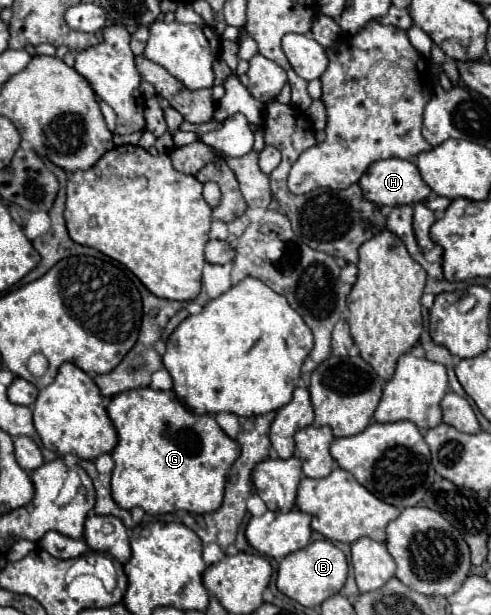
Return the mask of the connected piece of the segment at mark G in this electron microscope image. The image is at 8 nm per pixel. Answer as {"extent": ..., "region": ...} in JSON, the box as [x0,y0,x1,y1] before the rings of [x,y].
{"extent":[107,388,239,514],"region":[[[153,388],[127,390],[113,396],[107,414],[119,436],[119,442],[111,452],[115,460],[111,490],[113,500],[121,508],[131,510],[135,506],[141,506],[147,514],[167,514],[173,510],[209,514],[221,506],[225,478],[231,464],[239,456],[239,444],[219,428],[213,414],[195,414],[193,410],[187,410],[171,390],[163,392]]]}

